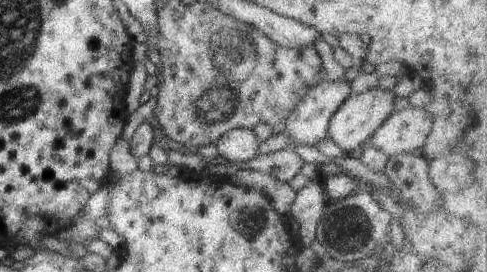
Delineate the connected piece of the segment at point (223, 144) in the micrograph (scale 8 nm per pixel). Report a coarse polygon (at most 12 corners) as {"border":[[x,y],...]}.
{"border":[[227,131],[213,143],[230,163],[255,158],[260,146],[254,131]]}

